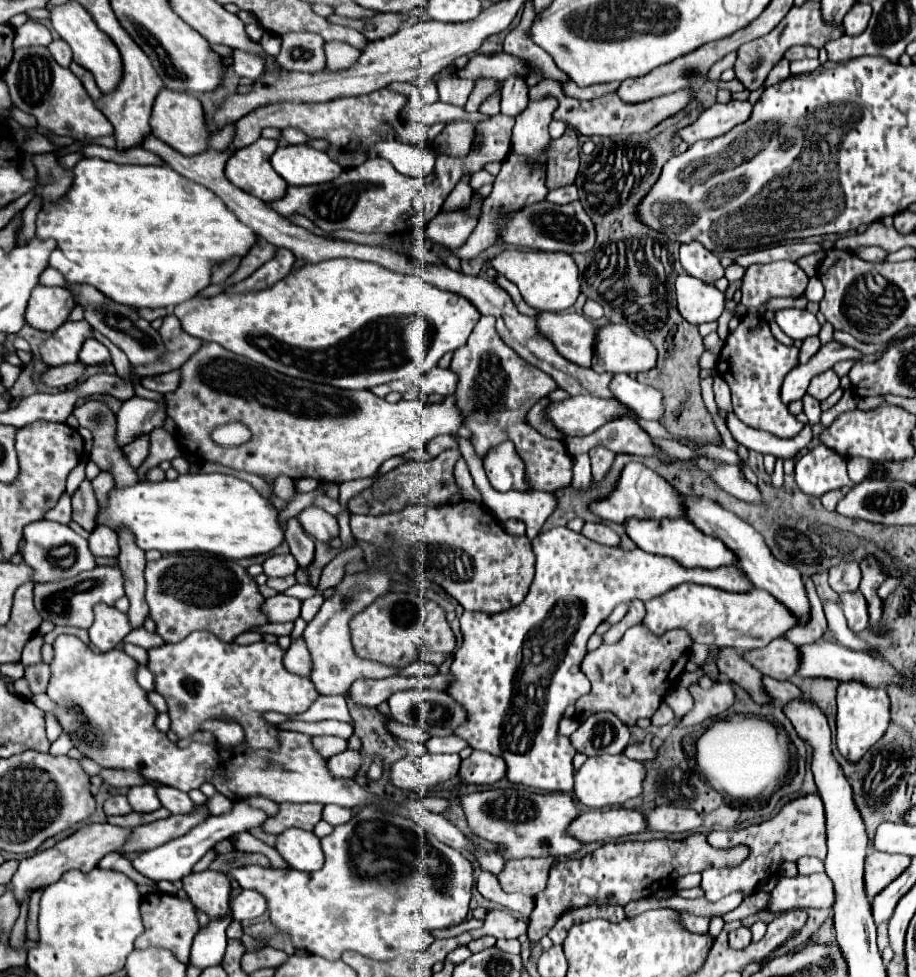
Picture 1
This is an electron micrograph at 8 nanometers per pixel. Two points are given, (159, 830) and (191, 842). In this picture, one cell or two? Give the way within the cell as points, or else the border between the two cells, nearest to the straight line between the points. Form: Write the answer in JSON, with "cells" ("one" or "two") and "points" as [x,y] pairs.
{"cells":"two","points":[[140,852],[155,849],[172,839],[182,837],[190,829],[206,822],[206,819],[209,819],[211,816]]}

